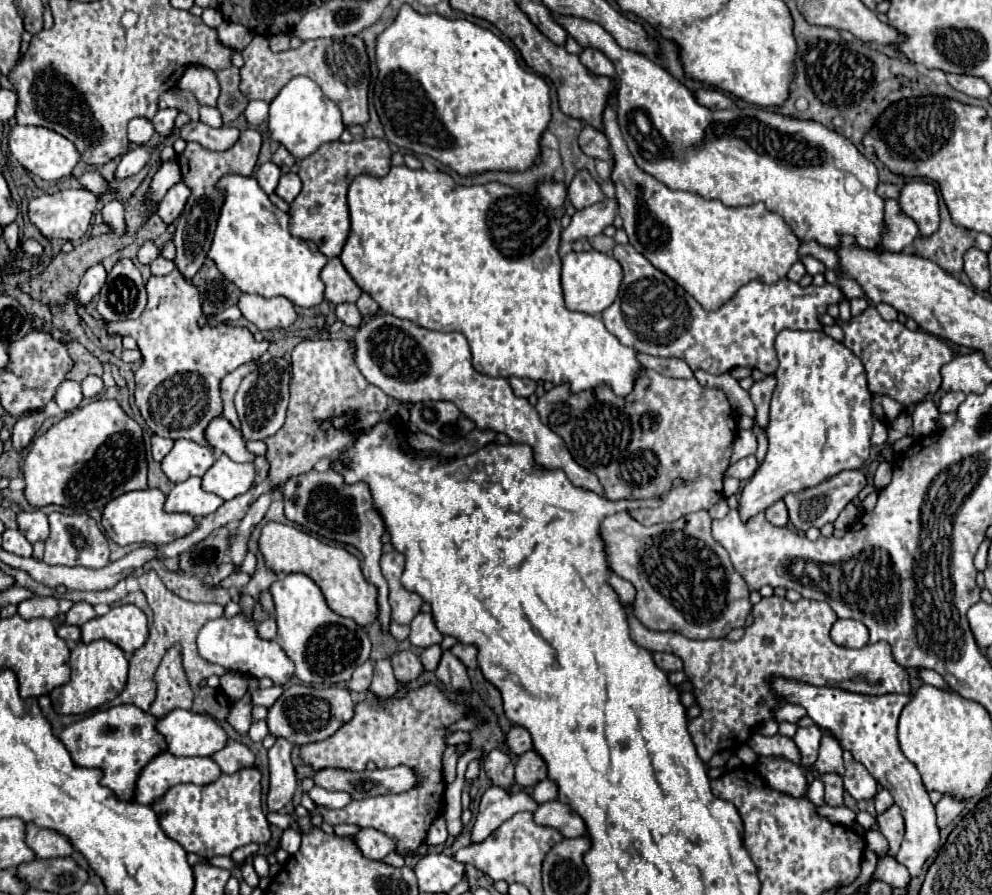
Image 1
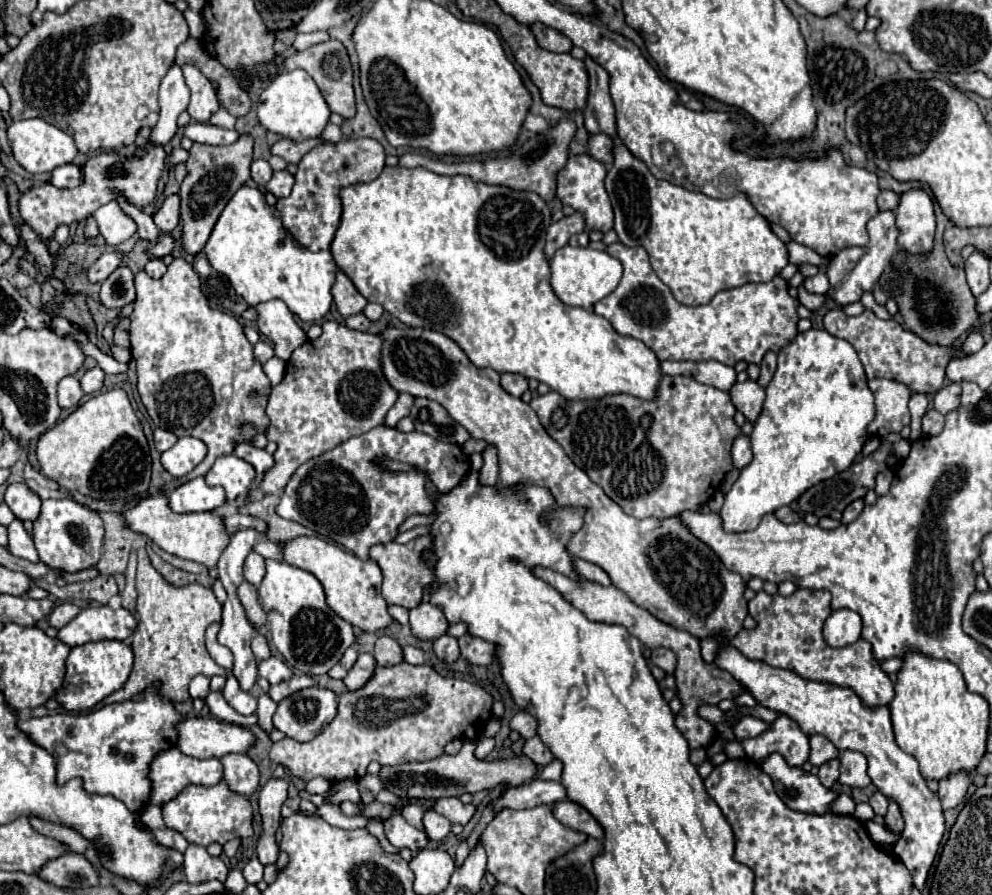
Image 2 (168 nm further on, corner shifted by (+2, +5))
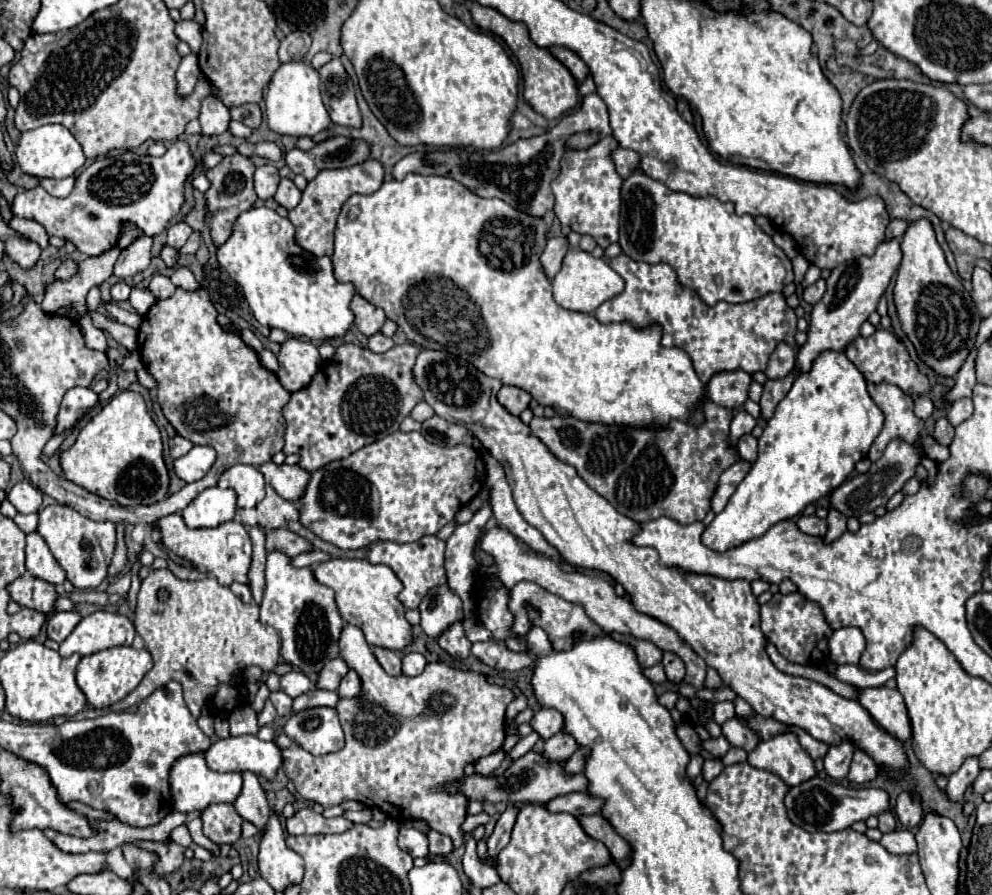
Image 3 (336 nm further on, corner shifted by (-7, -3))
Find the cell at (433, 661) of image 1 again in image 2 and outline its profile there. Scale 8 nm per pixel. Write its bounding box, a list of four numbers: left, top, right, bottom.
[402,646,428,664]

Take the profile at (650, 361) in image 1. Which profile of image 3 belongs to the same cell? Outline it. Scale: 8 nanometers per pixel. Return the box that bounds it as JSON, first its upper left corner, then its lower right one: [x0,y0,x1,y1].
[707,372,751,410]

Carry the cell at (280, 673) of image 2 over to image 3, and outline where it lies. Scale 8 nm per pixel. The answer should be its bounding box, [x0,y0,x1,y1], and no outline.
[281,670,313,698]

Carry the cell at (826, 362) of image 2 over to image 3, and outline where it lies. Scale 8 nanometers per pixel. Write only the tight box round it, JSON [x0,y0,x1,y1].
[701,352,883,552]

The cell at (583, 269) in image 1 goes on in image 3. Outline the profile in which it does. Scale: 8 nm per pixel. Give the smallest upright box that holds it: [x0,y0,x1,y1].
[551,250,623,314]

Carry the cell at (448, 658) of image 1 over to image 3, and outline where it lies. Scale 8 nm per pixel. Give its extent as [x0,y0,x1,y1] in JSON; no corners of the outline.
[437,622,471,658]

